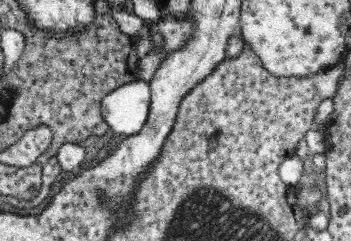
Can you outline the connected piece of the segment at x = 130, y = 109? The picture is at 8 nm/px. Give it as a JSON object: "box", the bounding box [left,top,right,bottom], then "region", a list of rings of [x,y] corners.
{"box":[100,76,150,134],"region":[[[141,76],[119,86],[100,98],[100,113],[114,134],[138,134],[148,117],[150,104],[149,82]]]}

